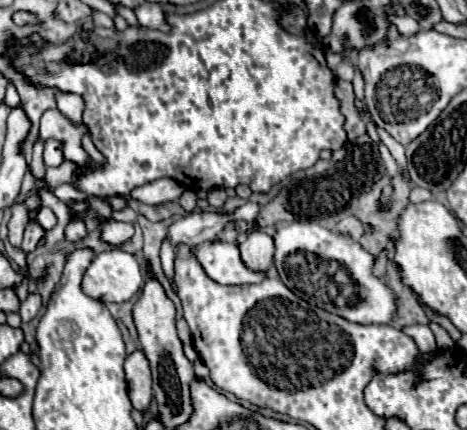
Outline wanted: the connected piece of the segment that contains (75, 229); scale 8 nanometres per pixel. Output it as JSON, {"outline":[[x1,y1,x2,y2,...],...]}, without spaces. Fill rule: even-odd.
{"outline":[[73,219,65,228,64,236,65,239,76,243,85,238,87,230,85,230,85,223,82,220]]}

